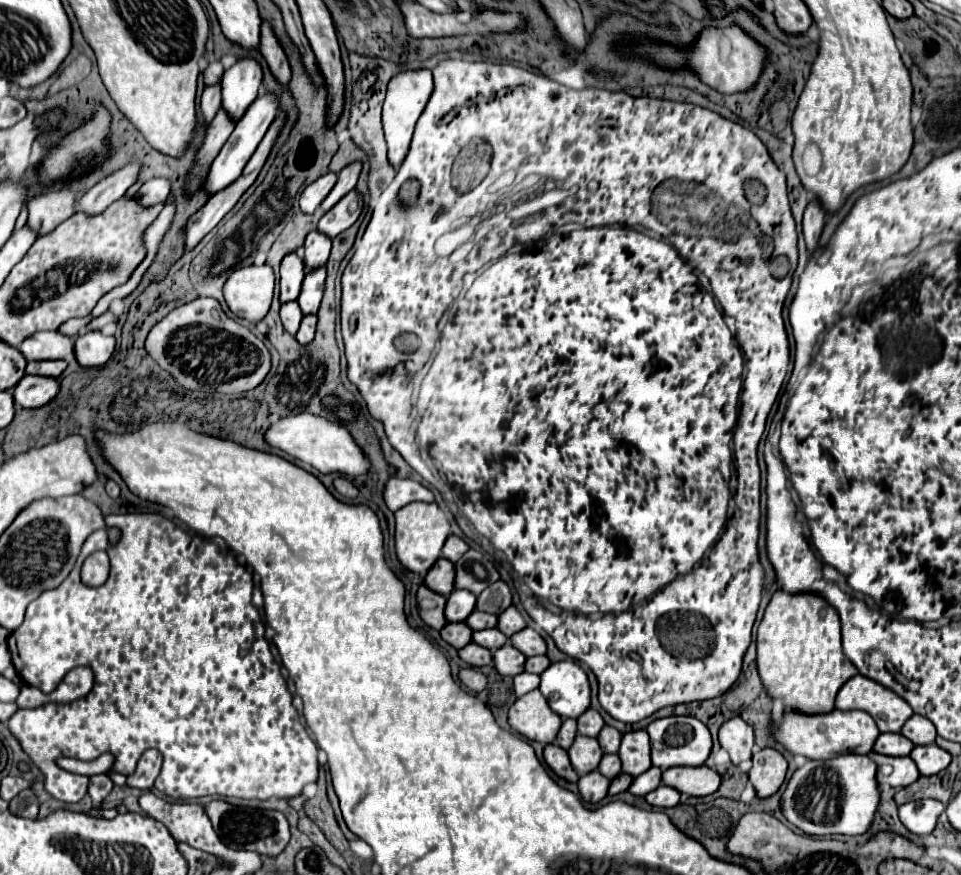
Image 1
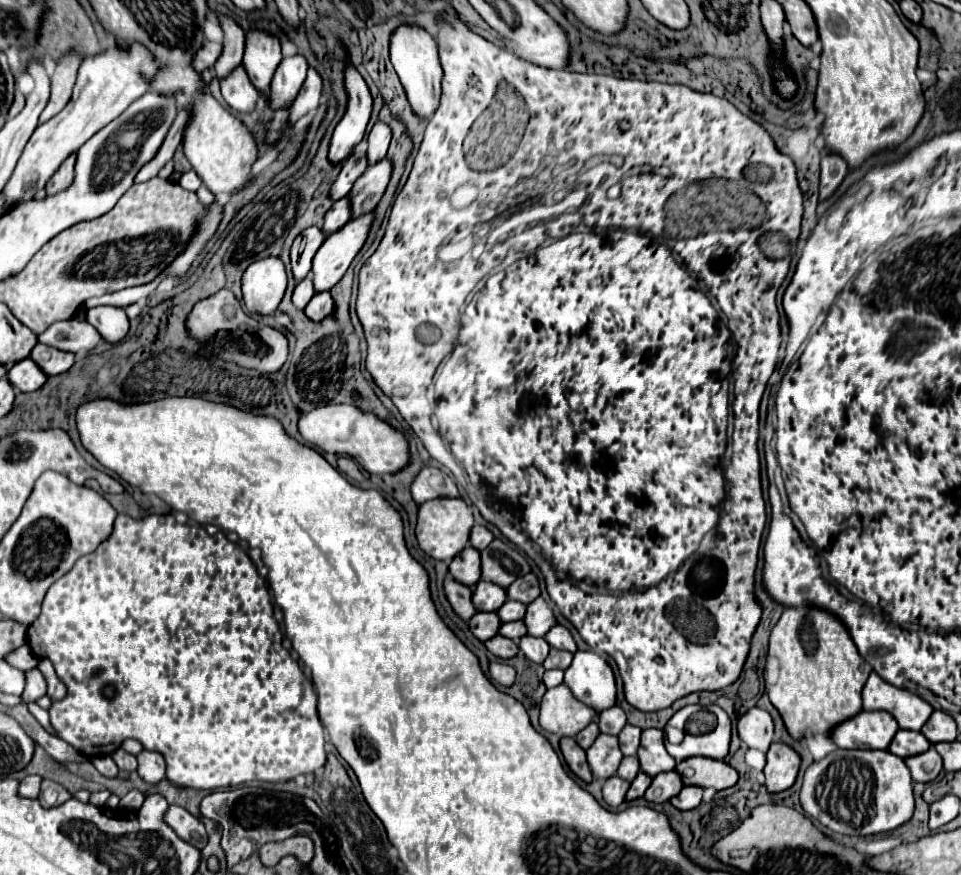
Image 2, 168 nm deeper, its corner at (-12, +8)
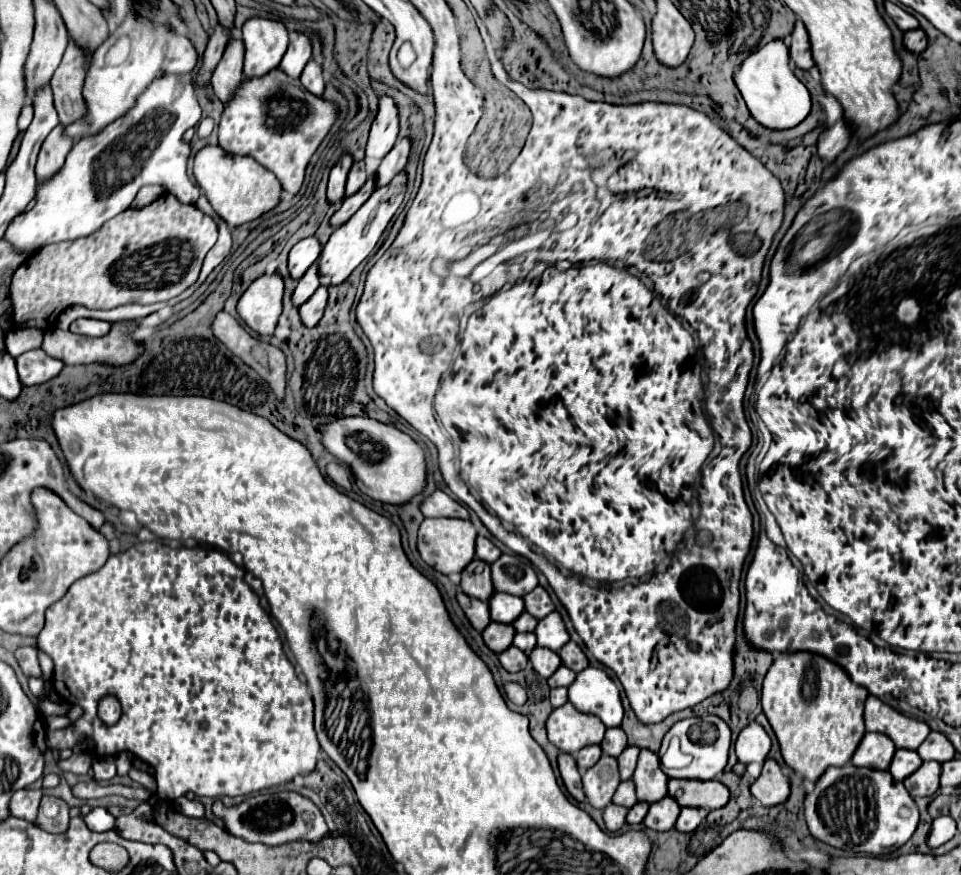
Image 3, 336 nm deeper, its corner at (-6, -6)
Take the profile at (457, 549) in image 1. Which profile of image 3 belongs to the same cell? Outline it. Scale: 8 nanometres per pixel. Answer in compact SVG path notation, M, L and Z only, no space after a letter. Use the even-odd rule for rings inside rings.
M477 537L477 543L475 543L475 557L485 561L485 563L493 563L497 557L501 555L501 551L485 537Z

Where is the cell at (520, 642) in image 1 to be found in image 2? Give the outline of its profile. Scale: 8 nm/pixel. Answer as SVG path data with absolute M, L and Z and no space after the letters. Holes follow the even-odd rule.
M555 625L555 627L545 635L545 639L547 639L547 643L549 643L551 647L565 649L565 651L571 651L571 653L577 651L577 645L575 645L573 635L571 635L563 625Z

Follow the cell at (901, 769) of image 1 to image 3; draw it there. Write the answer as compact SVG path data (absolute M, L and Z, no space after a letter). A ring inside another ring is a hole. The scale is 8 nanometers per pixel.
M929 761L923 763L913 775L909 775L909 779L905 779L903 785L911 797L929 797L935 795L935 791L939 789L939 773L941 765Z

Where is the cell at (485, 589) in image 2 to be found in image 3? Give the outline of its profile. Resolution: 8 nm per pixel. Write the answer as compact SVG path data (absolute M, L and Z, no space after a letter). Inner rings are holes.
M493 593L489 599L489 613L491 613L491 621L513 623L513 619L517 619L517 615L523 613L521 597L509 593Z

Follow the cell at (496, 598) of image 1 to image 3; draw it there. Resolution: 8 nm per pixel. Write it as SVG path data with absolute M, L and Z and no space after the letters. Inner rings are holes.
M535 587L531 593L527 593L523 597L523 601L525 601L525 611L537 619L541 619L553 611L553 601L543 587Z

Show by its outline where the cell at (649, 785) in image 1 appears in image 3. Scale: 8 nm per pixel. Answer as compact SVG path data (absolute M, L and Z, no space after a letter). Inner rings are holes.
M665 795L663 799L655 801L649 807L643 823L645 823L645 827L655 829L655 831L667 831L667 829L673 829L679 811L681 811L681 807L677 805L677 801L669 795Z

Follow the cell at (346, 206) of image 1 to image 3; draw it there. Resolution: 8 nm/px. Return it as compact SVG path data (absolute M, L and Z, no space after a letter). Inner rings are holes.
M401 139L395 143L395 147L385 155L385 159L381 161L381 165L375 171L375 189L381 189L385 185L389 185L389 181L403 171L407 157L409 157L409 149L411 149L411 141L409 139Z

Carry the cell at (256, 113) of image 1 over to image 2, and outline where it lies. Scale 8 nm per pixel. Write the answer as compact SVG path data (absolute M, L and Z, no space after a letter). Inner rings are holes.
M303 55L285 57L279 63L275 77L271 81L271 107L273 109L283 107L297 97L303 81L305 81L307 69L309 69L309 65Z

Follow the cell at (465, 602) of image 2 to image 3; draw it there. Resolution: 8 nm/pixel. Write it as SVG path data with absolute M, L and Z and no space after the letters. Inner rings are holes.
M457 593L457 601L465 613L465 617L469 619L469 623L477 629L477 631L483 631L487 625L489 625L489 605L485 601L479 601L479 599L473 599L465 593Z

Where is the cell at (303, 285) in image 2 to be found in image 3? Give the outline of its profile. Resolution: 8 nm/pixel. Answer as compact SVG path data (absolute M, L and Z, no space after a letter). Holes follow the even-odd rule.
M309 267L307 269L307 273L301 277L301 281L299 281L299 285L297 285L297 289L293 291L293 305L295 307L301 307L313 293L315 293L315 289L321 285L321 281L317 279L317 267Z

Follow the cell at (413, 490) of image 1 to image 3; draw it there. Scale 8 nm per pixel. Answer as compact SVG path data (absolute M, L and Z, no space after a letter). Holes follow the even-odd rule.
M435 489L423 503L421 503L421 513L425 517L459 517L459 519L469 519L469 511L463 503L451 499L447 493L441 489Z

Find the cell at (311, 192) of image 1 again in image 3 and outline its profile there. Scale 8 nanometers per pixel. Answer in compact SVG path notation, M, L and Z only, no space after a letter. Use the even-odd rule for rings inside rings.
M357 161L353 163L351 171L349 171L349 177L347 177L347 185L345 185L345 197L351 197L353 193L357 193L363 183L367 181L367 175L365 175L365 163L363 161Z

